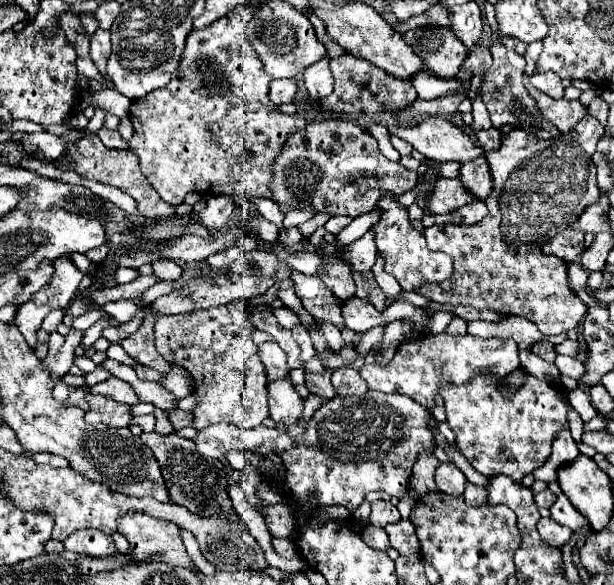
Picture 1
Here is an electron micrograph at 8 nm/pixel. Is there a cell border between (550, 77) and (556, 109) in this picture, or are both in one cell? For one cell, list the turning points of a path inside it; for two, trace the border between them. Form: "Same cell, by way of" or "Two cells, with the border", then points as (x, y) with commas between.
Two cells, with the border (529, 77), (531, 85), (534, 85), (535, 89), (541, 90), (555, 99), (564, 97)

